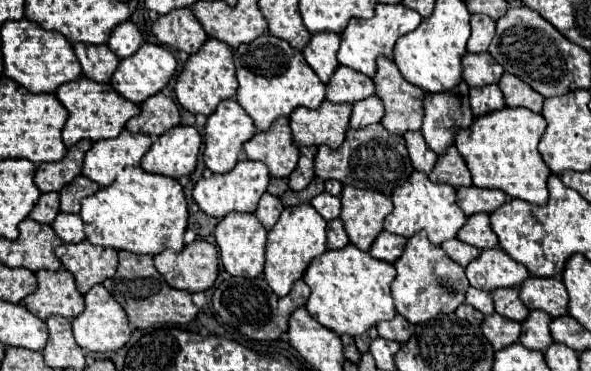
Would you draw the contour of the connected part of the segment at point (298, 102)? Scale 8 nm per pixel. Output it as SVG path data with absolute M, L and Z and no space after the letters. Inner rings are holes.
M259 35L253 43L243 43L233 49L237 67L237 103L249 113L259 131L267 131L277 117L289 117L297 107L317 109L325 99L325 85L317 73L303 59L303 53L293 49L287 41L273 35Z

